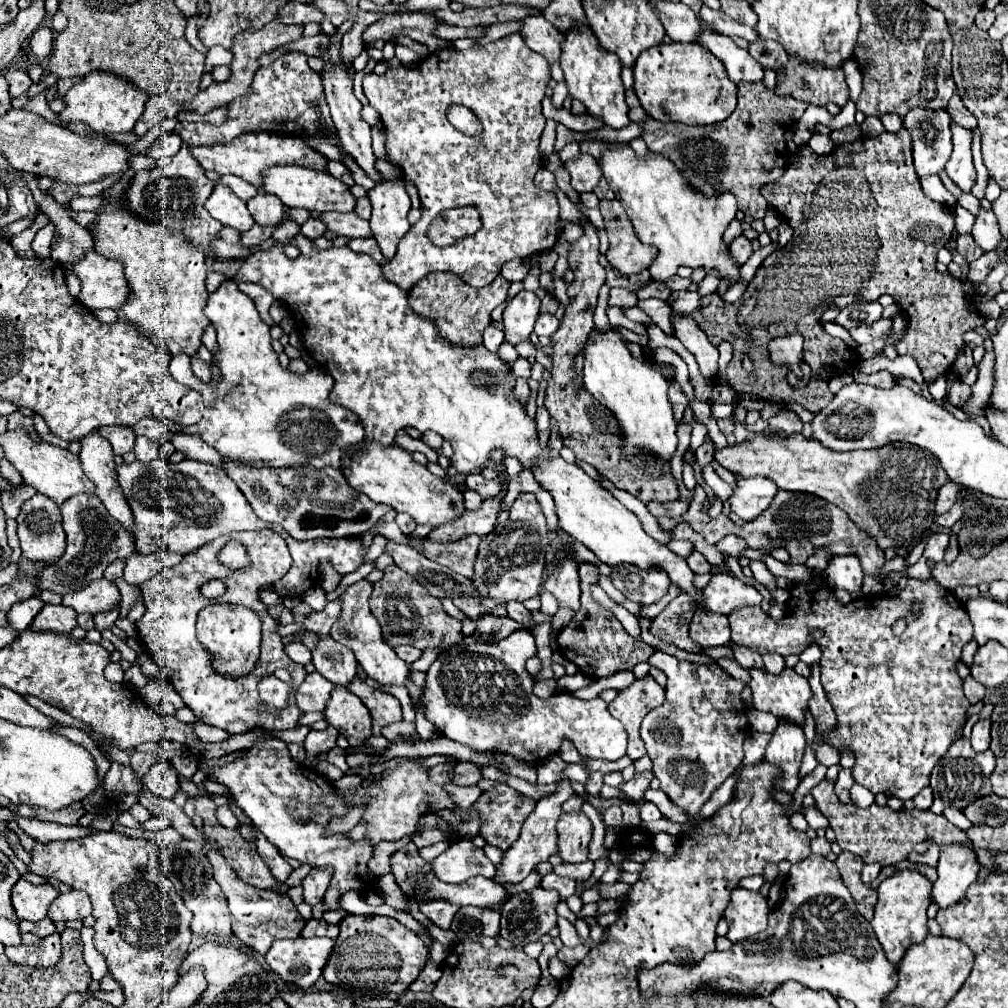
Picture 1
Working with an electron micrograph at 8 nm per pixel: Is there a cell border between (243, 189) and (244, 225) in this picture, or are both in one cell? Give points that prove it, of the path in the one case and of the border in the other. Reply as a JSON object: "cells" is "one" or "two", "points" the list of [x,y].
{"cells":"two","points":[[218,183],[227,185],[238,197],[240,197],[242,201],[247,202]]}

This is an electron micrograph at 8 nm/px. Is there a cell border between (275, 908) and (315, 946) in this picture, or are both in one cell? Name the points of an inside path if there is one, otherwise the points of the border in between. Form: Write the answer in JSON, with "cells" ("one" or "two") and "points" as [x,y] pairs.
{"cells":"two","points":[[265,956],[268,954],[270,947],[274,944],[274,941],[282,939],[297,939],[301,936]]}

